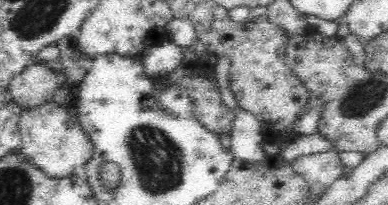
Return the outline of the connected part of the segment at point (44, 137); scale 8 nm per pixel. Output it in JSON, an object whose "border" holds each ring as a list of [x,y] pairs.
{"border":[[[52,100],[38,107],[23,110],[19,119],[20,149],[30,156],[30,162],[39,165],[49,176],[69,176],[75,167],[84,165],[93,154],[92,140],[82,127],[71,104],[60,104]]]}

